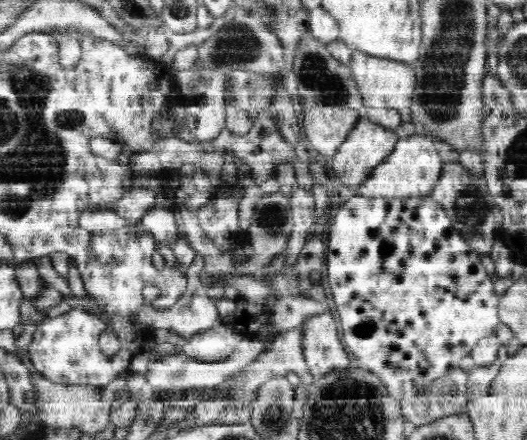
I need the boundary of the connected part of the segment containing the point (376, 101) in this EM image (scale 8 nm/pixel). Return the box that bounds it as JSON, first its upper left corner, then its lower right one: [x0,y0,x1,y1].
[349,50,416,110]

